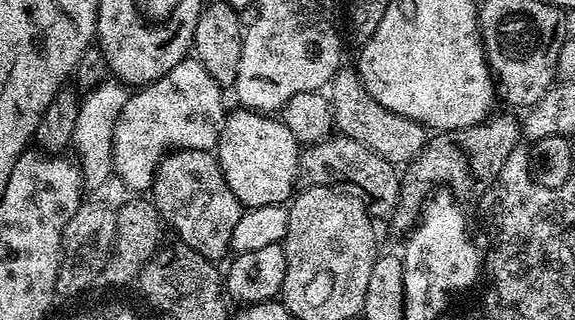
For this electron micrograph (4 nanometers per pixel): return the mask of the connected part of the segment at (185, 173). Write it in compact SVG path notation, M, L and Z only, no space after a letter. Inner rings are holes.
M180 150L170 152L162 159L154 175L150 190L150 199L158 210L163 222L177 234L177 240L195 249L210 262L219 262L225 254L229 254L232 232L240 221L243 205L228 186L223 171L219 167L217 156L211 151Z

